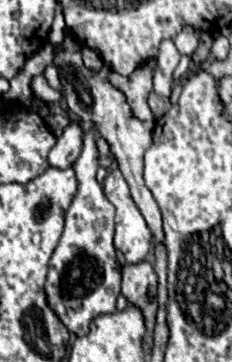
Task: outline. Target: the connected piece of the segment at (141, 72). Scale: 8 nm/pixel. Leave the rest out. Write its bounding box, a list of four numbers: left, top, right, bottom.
[108,61,156,119]

